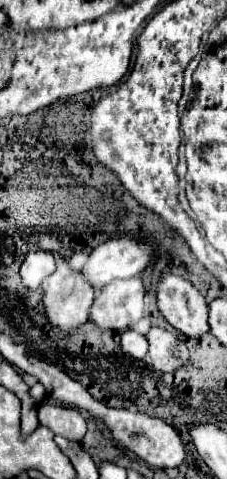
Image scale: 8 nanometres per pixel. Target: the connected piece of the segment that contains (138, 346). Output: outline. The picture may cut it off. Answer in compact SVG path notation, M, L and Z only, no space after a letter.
M124 332L120 336L120 346L122 346L122 352L136 358L136 360L142 360L148 352L148 340L144 340L144 334L138 334L138 332Z

